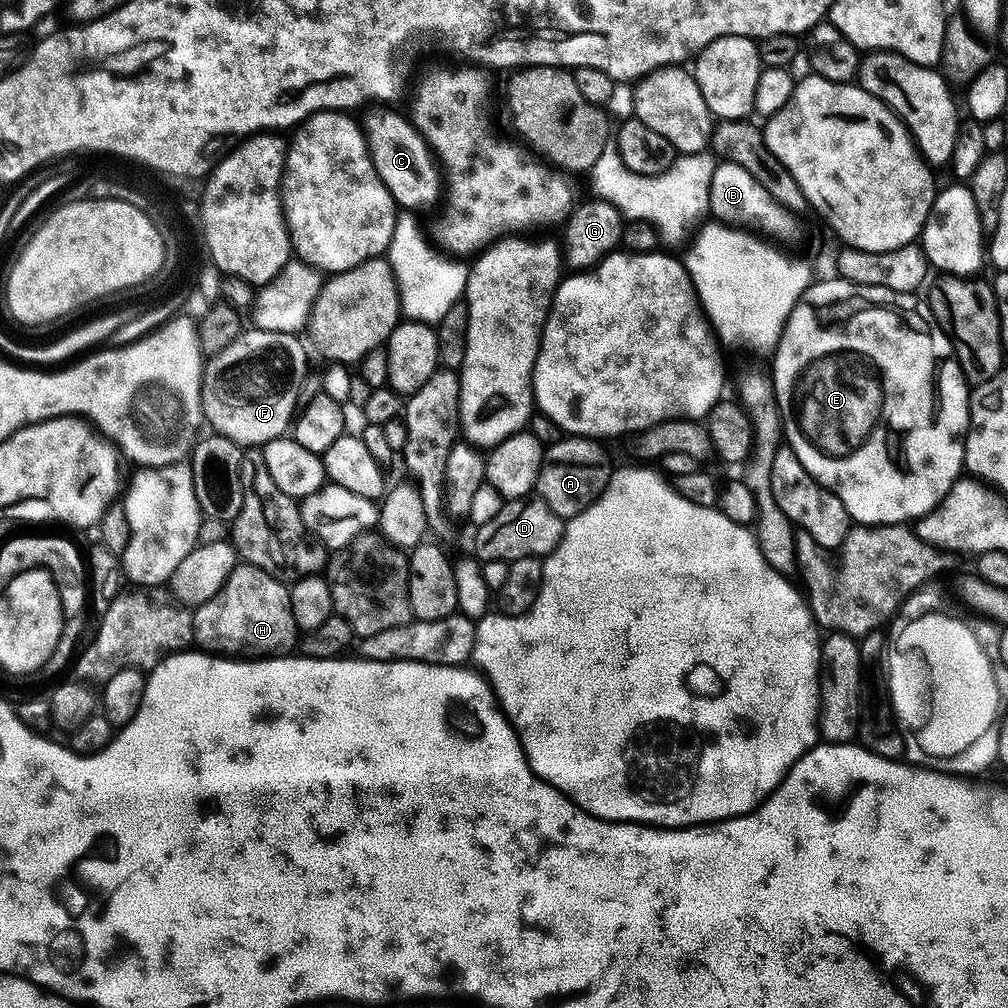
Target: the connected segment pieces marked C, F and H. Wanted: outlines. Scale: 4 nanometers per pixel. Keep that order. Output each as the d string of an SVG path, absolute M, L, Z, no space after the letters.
M372 112L362 120L362 127L368 138L368 152L372 155L374 170L397 205L404 210L430 207L440 196L442 168L411 119L396 112Z
M252 326L234 338L226 350L207 357L204 366L204 418L215 435L230 438L230 442L245 450L253 450L285 435L293 427L301 403L300 391L308 376L308 352L300 339L294 332L275 332Z
M237 563L222 590L192 612L195 643L201 649L236 658L271 658L291 653L298 644L294 610L290 610L290 588L265 568Z

